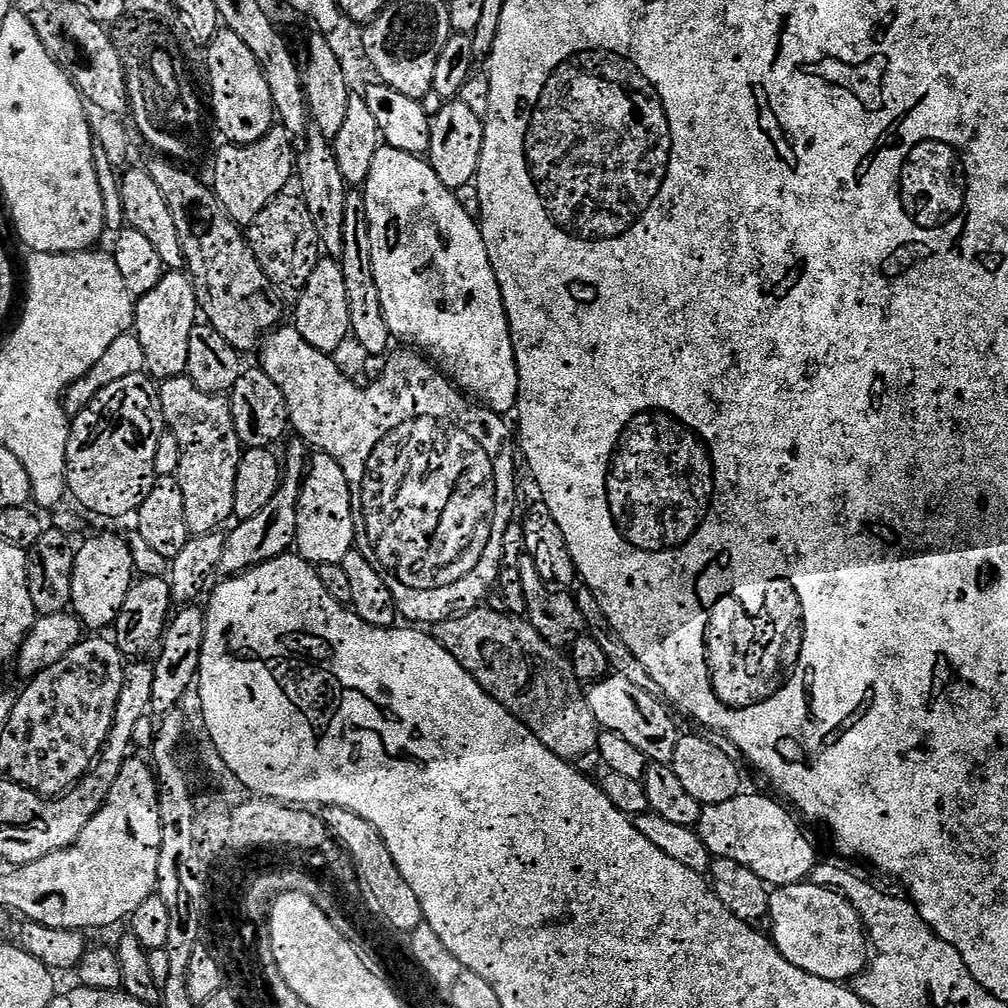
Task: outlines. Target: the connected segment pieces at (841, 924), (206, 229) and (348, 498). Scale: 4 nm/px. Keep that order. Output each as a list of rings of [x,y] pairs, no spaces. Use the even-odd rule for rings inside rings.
[[[811,882],[779,885],[768,897],[766,920],[772,923],[770,939],[778,954],[790,966],[806,970],[814,978],[844,982],[861,967],[860,947],[866,944],[865,929],[847,900],[833,889]]]
[[[179,163],[156,164],[152,172],[156,172],[156,179],[160,180],[158,190],[166,194],[166,202],[174,214],[174,226],[178,226],[178,234],[182,241],[182,250],[186,261],[187,271],[193,288],[196,290],[196,298],[199,307],[202,309],[202,316],[207,323],[212,325],[230,346],[234,346],[236,351],[247,354],[252,347],[260,340],[263,332],[268,332],[280,320],[284,308],[280,305],[281,293],[274,287],[270,277],[262,270],[262,266],[256,261],[256,257],[249,254],[247,239],[242,238],[242,232],[238,229],[237,221],[225,212],[220,201],[216,199],[215,192],[207,183],[195,180],[192,176],[184,176],[184,172],[179,168]],[[212,259],[220,260],[220,268],[212,265]]]
[[[317,451],[316,457],[306,464],[304,479],[300,485],[300,501],[296,507],[296,543],[295,551],[313,566],[321,564],[343,564],[346,554],[354,550],[356,524],[352,516],[352,494],[354,489],[348,484],[339,462],[324,451]]]

